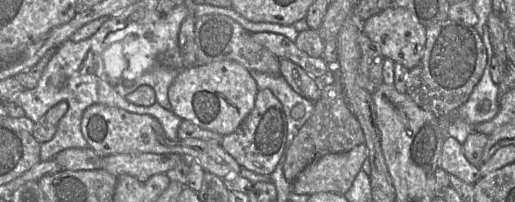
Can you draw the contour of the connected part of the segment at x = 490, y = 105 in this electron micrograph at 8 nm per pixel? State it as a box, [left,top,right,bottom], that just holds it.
[446,24,499,144]

